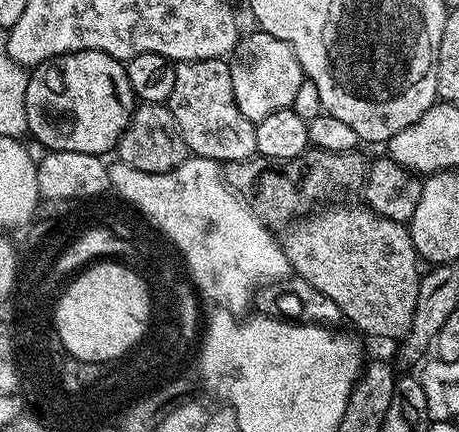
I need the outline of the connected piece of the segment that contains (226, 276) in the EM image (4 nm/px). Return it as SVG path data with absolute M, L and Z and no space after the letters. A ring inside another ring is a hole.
M188 157L175 169L171 169L170 172L163 173L145 173L140 169L132 168L131 165L127 165L120 161L113 161L108 164L109 169L109 186L112 194L117 194L119 198L126 199L130 203L129 207L132 210L141 214L143 219L150 217L154 223L158 223L158 227L163 227L165 231L169 232L169 235L173 236L173 239L180 243L181 250L185 251L185 255L188 255L190 261L197 266L201 272L200 284L205 287L205 291L209 292L209 295L214 299L220 299L222 303L228 303L233 308L245 306L245 300L254 302L257 287L261 287L264 283L270 283L270 285L276 284L278 281L286 278L290 274L291 268L285 251L281 248L278 236L274 234L270 228L259 221L259 217L255 217L253 210L241 200L241 196L237 192L232 191L225 183L225 177L223 174L222 164L218 163L216 159L202 159L200 157Z

